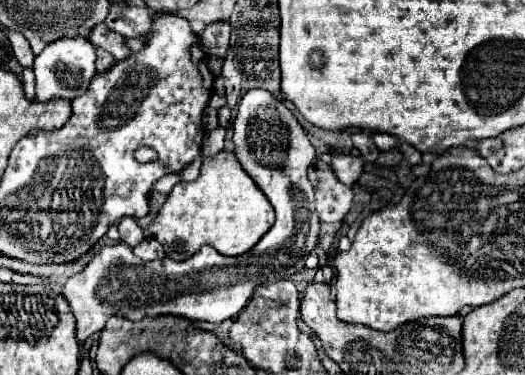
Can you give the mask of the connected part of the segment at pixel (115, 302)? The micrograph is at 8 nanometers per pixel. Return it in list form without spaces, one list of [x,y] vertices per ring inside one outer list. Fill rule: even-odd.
[[[248,90],[240,104],[238,114],[234,118],[234,154],[242,168],[252,176],[252,180],[260,186],[260,190],[266,194],[270,204],[276,210],[276,222],[274,226],[260,238],[260,242],[246,254],[230,258],[222,256],[220,252],[212,250],[210,246],[204,246],[200,252],[190,256],[188,260],[172,260],[164,256],[162,260],[138,260],[134,256],[132,248],[124,242],[102,246],[102,250],[86,264],[82,272],[72,276],[64,284],[64,298],[70,304],[72,314],[76,316],[76,328],[78,328],[78,342],[86,342],[88,336],[100,332],[110,316],[126,316],[130,320],[142,320],[146,316],[160,316],[160,314],[174,314],[184,316],[188,320],[206,320],[206,322],[222,322],[226,318],[238,316],[248,300],[252,298],[254,290],[260,284],[270,284],[274,280],[286,280],[290,274],[296,274],[304,268],[306,256],[312,252],[312,248],[318,242],[318,226],[320,220],[314,210],[314,188],[308,182],[306,170],[310,162],[316,158],[314,146],[306,134],[306,130],[298,124],[294,114],[284,106],[280,98],[276,98],[272,92],[266,90]]]

